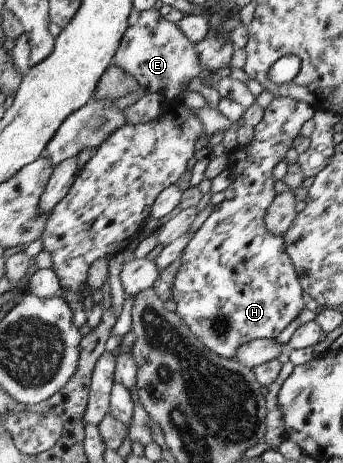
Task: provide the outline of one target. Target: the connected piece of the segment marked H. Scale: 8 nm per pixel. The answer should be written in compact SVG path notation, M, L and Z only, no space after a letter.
M288 96L274 97L264 109L262 121L254 127L250 143L228 153L235 196L214 207L181 254L182 264L172 285L172 299L177 305L175 312L220 357L235 359L240 348L249 341L270 337L274 339L304 309L303 286L293 260L285 249L285 238L270 233L265 225L265 217L278 197L278 165L290 157L290 149L298 145L298 137L302 137L306 121L314 121L315 113L318 113L318 109L304 101L296 101Z

